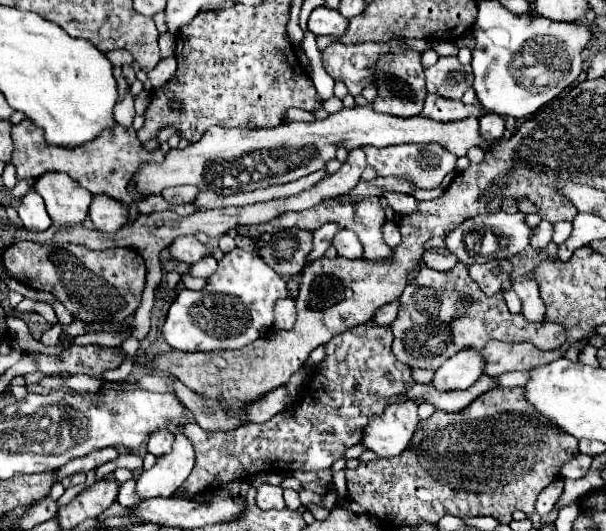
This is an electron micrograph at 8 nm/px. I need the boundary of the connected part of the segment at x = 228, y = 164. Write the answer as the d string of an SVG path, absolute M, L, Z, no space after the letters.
M371 106L343 108L341 112L331 114L325 120L305 122L285 122L277 128L231 128L223 130L211 126L203 138L195 144L189 144L185 150L169 150L161 164L149 162L143 164L131 178L137 192L149 196L159 194L167 186L197 186L199 190L211 190L215 194L239 194L251 192L257 188L267 188L275 184L287 184L299 180L311 172L321 170L339 146L347 150L355 146L393 146L393 144L441 144L457 158L465 156L469 148L477 146L483 152L491 150L501 140L485 140L479 134L477 118L465 118L455 122L437 122L425 116L397 118L375 112Z

